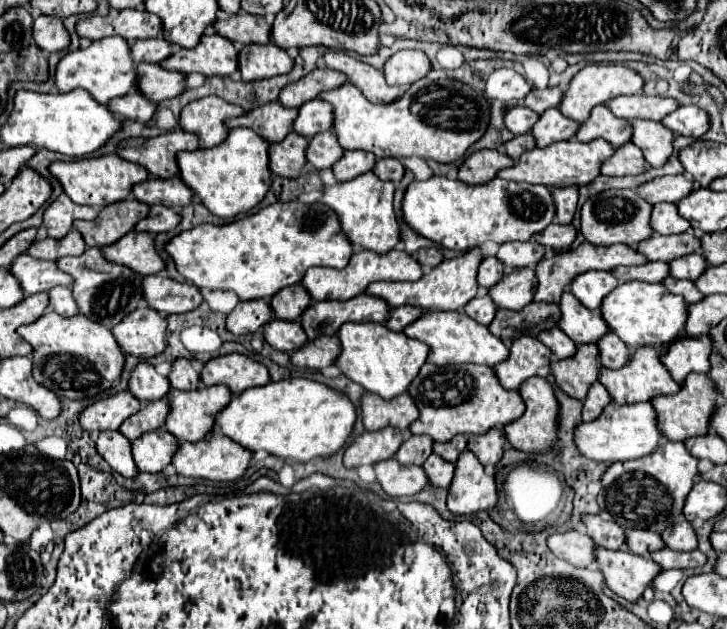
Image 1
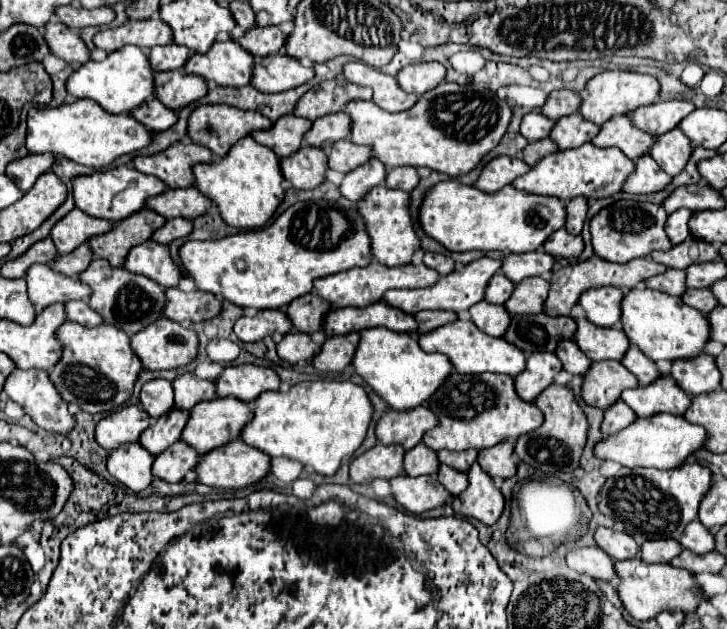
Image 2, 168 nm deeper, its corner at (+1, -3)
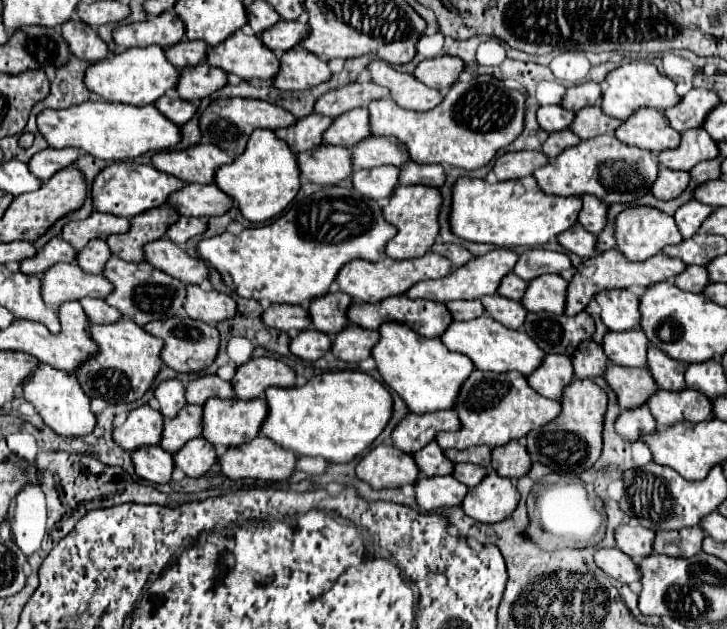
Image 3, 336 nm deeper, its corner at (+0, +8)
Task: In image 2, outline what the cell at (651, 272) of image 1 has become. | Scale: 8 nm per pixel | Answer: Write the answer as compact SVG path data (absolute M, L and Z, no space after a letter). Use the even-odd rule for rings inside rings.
M667 268L663 274L647 278L645 286L651 290L661 290L671 296L681 296L681 292L685 292L685 270Z

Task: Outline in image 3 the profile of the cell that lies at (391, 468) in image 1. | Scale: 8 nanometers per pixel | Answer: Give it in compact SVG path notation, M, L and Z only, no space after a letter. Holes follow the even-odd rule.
M446 475L446 477L422 477L416 489L416 501L422 509L432 511L440 507L460 507L468 487L462 485L456 477Z

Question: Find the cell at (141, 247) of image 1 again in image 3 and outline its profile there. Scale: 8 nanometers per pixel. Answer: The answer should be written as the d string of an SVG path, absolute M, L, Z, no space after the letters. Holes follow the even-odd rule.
M168 237L146 245L146 261L156 269L162 269L164 273L170 273L172 277L184 281L186 285L200 285L210 277L210 271L202 259L190 257L180 245L172 243Z

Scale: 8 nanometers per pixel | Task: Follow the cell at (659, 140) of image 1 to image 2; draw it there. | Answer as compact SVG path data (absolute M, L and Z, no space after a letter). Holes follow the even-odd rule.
M679 128L655 136L653 146L649 148L649 156L669 176L679 174L685 168L689 154L691 154L691 142L689 142L689 138L685 134L679 132Z

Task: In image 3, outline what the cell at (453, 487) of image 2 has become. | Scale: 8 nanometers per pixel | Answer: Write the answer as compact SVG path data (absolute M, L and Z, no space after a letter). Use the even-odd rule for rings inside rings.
M458 463L458 465L454 467L454 473L452 473L452 475L454 475L458 481L462 481L466 487L474 489L488 473L490 473L490 471L488 471L486 467L480 467L480 465L474 465L474 463Z

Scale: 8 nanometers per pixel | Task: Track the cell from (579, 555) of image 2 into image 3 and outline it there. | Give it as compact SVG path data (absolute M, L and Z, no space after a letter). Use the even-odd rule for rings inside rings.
M612 547L612 549L598 549L596 555L596 565L610 577L614 577L616 581L620 583L634 583L634 581L640 581L640 569L638 565L626 555L622 553L620 549Z

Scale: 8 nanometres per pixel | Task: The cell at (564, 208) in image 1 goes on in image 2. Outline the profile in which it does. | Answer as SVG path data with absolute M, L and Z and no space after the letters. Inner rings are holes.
M577 196L577 198L569 200L565 210L567 210L567 222L565 222L567 232L569 234L581 234L581 228L583 228L585 216L587 216L587 198Z

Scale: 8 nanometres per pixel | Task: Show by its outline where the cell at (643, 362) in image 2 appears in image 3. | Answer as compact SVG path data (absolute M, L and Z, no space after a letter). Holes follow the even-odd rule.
M650 347L648 359L650 359L648 369L660 389L666 389L666 391L686 389L686 383L684 383L686 365L682 365L680 361L674 361L672 357L666 357L666 353L662 353L658 347Z

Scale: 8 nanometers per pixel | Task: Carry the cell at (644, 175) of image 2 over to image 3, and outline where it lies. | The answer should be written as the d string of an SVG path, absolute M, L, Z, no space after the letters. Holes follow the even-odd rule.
M662 169L658 173L658 181L654 183L654 197L660 201L670 201L680 197L690 183L690 173L684 171L672 171L672 169Z

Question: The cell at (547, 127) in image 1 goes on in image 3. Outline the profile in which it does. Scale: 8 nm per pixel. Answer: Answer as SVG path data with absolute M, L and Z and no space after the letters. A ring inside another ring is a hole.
M586 107L582 111L576 113L576 119L574 119L574 125L570 127L580 139L594 139L598 135L604 135L604 133L614 133L624 121L616 119L616 117L610 117L606 115L600 107Z

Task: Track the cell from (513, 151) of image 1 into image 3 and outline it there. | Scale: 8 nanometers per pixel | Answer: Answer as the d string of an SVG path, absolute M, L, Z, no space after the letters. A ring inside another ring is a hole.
M564 129L564 131L552 133L546 139L546 143L542 145L542 153L546 153L550 159L554 159L562 153L562 149L568 149L568 147L578 145L578 143L580 143L580 137L576 133L572 133L570 129Z

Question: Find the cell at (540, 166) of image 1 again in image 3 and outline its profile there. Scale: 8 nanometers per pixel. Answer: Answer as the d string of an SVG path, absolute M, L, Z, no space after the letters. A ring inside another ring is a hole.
M602 135L590 141L582 141L576 147L566 149L562 155L550 161L550 165L544 165L534 173L538 185L548 195L560 195L560 197L582 197L582 195L594 195L606 205L622 203L622 205L638 205L638 201L644 195L650 195L650 189L658 177L660 163L656 161L654 153L648 149L630 147L622 141L618 141L614 135Z

